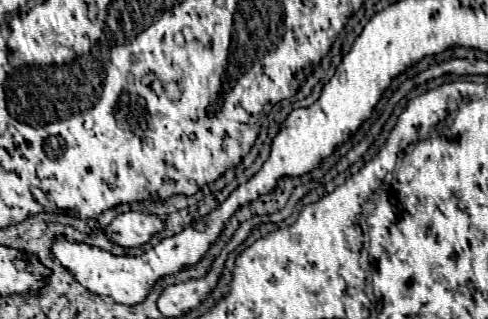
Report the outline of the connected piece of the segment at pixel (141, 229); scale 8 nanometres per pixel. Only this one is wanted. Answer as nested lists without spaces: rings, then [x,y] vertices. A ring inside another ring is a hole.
[[[127,211],[117,215],[105,233],[111,237],[113,243],[121,247],[139,247],[147,243],[155,233],[163,231],[165,221],[155,213],[139,213]]]

